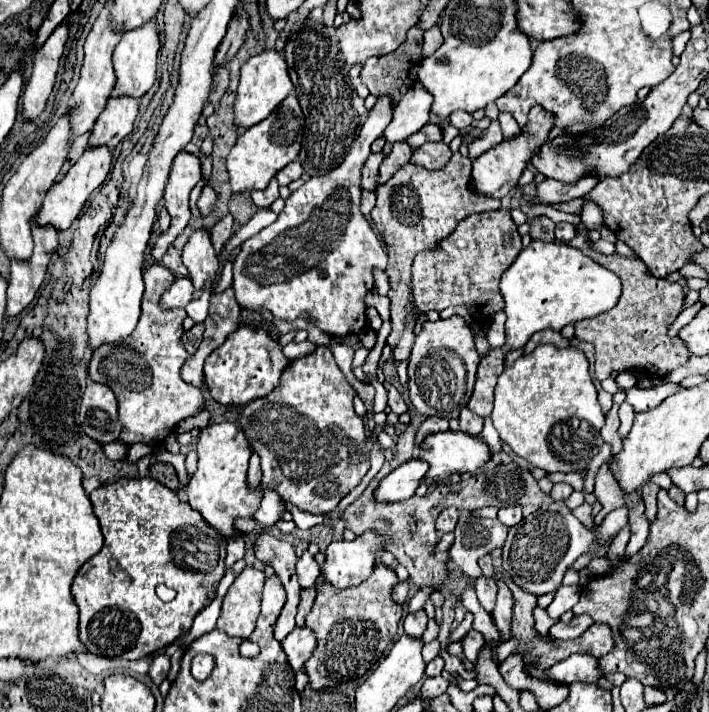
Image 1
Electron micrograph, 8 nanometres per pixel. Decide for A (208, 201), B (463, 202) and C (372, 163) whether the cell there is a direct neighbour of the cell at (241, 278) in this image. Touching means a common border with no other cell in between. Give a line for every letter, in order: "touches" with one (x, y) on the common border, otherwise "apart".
A: apart
B: touches (387, 258)
C: touches (361, 170)

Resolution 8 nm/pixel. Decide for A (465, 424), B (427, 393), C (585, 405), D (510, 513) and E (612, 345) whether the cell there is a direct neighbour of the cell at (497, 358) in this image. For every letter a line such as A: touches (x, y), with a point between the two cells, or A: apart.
A: touches (474, 412)
B: touches (474, 381)
C: touches (494, 390)
D: apart
E: apart

